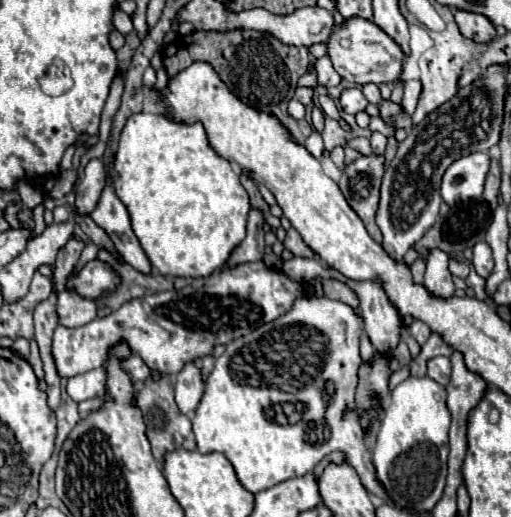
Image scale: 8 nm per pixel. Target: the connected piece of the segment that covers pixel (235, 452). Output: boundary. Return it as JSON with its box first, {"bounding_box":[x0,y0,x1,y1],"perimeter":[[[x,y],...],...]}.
{"bounding_box":[193,298,385,500],"perimeter":[[[305,298],[297,300],[285,316],[279,316],[277,320],[255,328],[251,334],[229,342],[223,356],[215,360],[215,368],[205,384],[205,396],[201,398],[193,418],[197,450],[201,454],[225,454],[233,464],[239,482],[253,494],[273,488],[283,480],[307,474],[321,462],[323,456],[333,450],[341,450],[347,454],[349,464],[355,466],[363,486],[385,500],[385,492],[381,492],[381,484],[377,484],[373,472],[371,454],[365,448],[363,428],[355,408],[355,390],[359,382],[357,372],[361,366],[361,330],[361,316],[357,316],[347,304],[329,298]]]}

